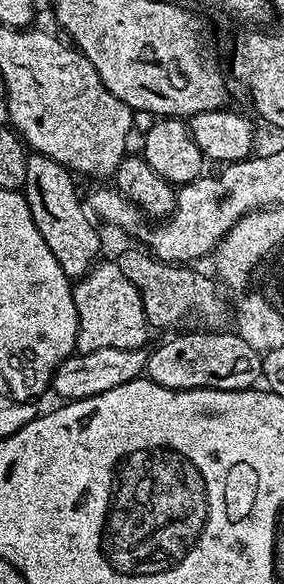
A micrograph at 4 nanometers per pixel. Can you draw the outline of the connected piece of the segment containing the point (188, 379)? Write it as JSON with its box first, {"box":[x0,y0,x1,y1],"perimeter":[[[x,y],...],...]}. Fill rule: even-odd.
{"box":[146,332,262,390],"perimeter":[[[180,332],[148,355],[146,377],[171,390],[251,390],[261,381],[262,358],[236,332]]]}

